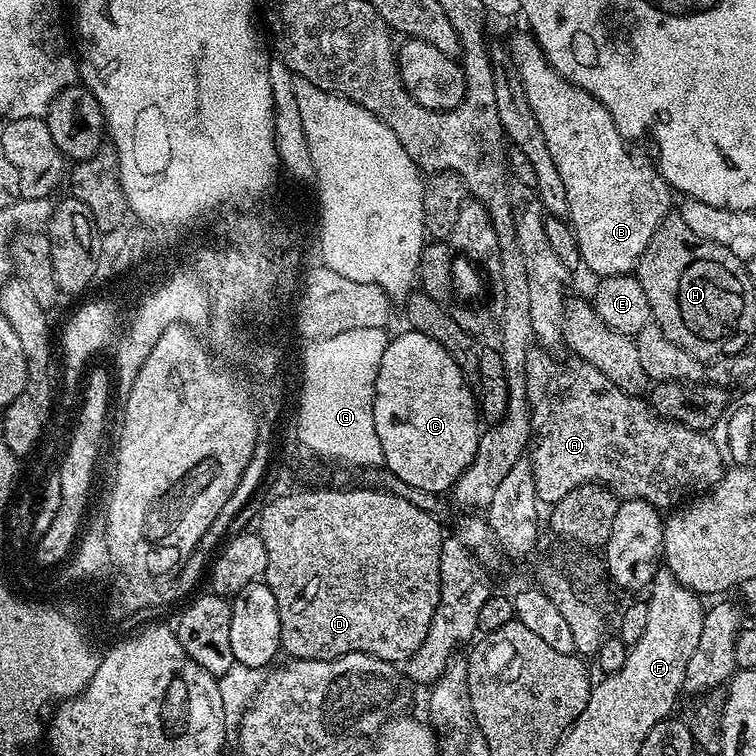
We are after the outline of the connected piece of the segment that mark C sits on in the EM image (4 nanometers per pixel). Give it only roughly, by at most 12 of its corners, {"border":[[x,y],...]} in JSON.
{"border":[[405,330],[373,398],[387,471],[447,493],[482,431],[455,356]]}

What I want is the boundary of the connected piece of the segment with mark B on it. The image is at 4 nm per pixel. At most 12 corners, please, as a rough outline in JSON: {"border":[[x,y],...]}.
{"border":[[506,52],[565,183],[583,267],[629,275],[669,211],[655,167],[548,65]]}

